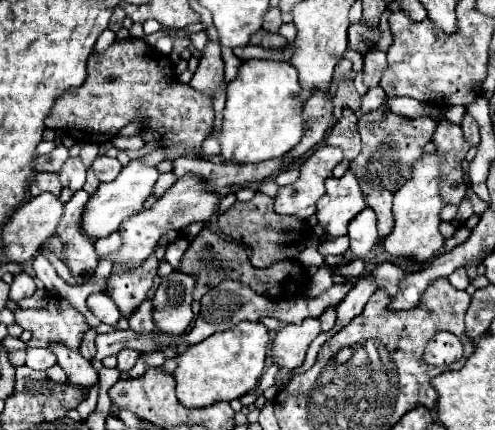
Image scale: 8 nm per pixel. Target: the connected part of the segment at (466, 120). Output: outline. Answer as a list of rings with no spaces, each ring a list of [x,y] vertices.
[[[465,114],[465,116],[463,116],[461,128],[463,128],[465,140],[467,140],[471,146],[477,146],[477,144],[479,144],[479,126],[477,126],[477,122],[475,122],[475,118],[473,118],[471,114]]]

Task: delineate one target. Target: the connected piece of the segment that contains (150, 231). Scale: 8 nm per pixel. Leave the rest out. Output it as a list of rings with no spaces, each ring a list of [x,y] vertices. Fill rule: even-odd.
[[[185,174],[183,178],[179,178],[157,202],[153,208],[149,210],[141,210],[135,216],[127,218],[121,228],[119,234],[123,238],[123,248],[111,256],[113,264],[119,264],[123,268],[137,268],[157,246],[157,242],[161,240],[163,234],[167,234],[169,230],[185,230],[189,224],[195,222],[209,222],[215,206],[219,204],[219,194],[213,190],[207,190],[203,184],[203,178],[197,174]]]

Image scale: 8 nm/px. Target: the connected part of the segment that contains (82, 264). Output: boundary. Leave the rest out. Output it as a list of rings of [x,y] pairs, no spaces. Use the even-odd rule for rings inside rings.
[[[77,190],[65,204],[65,214],[57,226],[57,236],[65,246],[65,264],[77,278],[85,278],[97,268],[97,252],[93,248],[93,242],[81,230],[81,218],[87,200],[89,194],[85,190]]]

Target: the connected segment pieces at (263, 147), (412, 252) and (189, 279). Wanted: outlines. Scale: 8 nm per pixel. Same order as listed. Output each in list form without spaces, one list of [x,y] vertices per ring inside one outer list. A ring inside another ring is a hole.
[[[273,60],[243,62],[237,78],[227,86],[223,130],[219,138],[221,156],[227,162],[241,164],[279,158],[299,144],[303,132],[303,96],[295,66]]]
[[[437,152],[423,154],[423,158],[419,158],[417,164],[413,166],[411,178],[405,182],[401,190],[397,190],[395,200],[393,200],[395,224],[393,224],[391,234],[383,240],[383,248],[391,256],[407,256],[417,262],[427,262],[435,254],[439,254],[443,246],[443,236],[439,232],[439,224],[441,224],[439,212],[443,208],[441,186],[439,186],[441,164],[443,164],[443,156],[439,156]]]
[[[171,272],[163,278],[153,296],[153,322],[157,330],[167,334],[183,334],[191,320],[195,278],[183,272]]]

